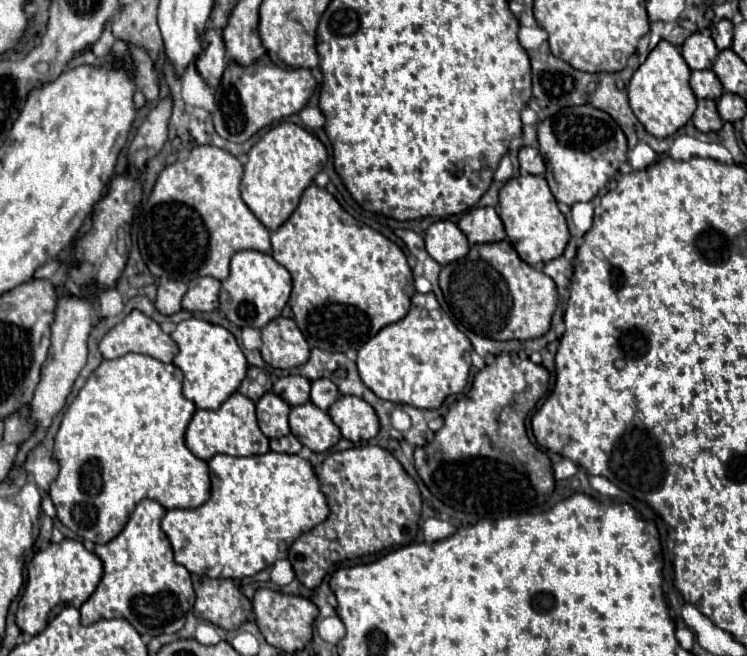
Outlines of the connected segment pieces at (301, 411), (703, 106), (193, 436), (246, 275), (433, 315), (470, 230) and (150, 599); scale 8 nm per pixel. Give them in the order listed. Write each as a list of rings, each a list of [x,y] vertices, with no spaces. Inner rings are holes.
[[[312,401],[292,407],[290,429],[292,429],[292,435],[314,453],[328,451],[342,437],[340,429],[334,425],[330,415],[318,409]]]
[[[700,99],[698,101],[698,109],[692,117],[694,125],[698,131],[702,133],[710,133],[710,131],[720,131],[724,121],[722,117],[718,115],[718,109],[716,109],[716,103],[712,99]]]
[[[234,393],[232,397],[228,397],[228,401],[222,403],[220,409],[216,411],[206,411],[206,409],[196,409],[188,431],[186,431],[186,445],[188,449],[208,461],[212,459],[216,453],[224,453],[224,455],[234,455],[234,457],[248,457],[248,455],[260,455],[260,453],[268,453],[268,437],[260,431],[258,421],[256,421],[256,407],[254,401],[250,401],[248,397]]]
[[[238,251],[230,263],[230,275],[222,281],[220,311],[236,327],[262,329],[266,323],[276,319],[290,299],[292,279],[288,269],[274,261],[272,255],[262,251]]]
[[[415,293],[408,315],[404,319],[386,325],[384,329],[380,329],[378,335],[374,335],[366,345],[360,347],[358,373],[366,387],[372,389],[380,399],[400,405],[414,405],[418,409],[438,409],[448,395],[456,395],[466,387],[472,365],[470,353],[472,353],[470,339],[458,327],[454,318],[441,308],[435,295]]]
[[[474,207],[458,225],[470,243],[494,243],[506,237],[504,225],[494,207]]]
[[[142,499],[120,535],[110,543],[96,545],[94,553],[104,563],[104,575],[96,591],[80,607],[84,625],[92,625],[100,619],[122,617],[132,623],[144,639],[162,633],[176,633],[184,627],[186,613],[192,609],[196,593],[188,569],[174,561],[172,545],[160,527],[164,515],[166,509],[158,501]]]

